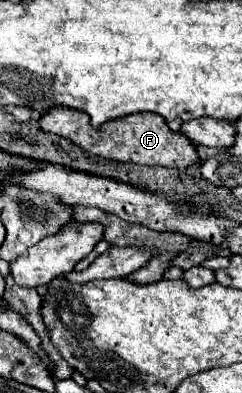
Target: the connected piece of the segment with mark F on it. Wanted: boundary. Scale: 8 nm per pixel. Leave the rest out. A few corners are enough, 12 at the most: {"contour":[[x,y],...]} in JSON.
{"contour":[[56,105],[48,133],[88,153],[136,165],[186,169],[198,153],[164,117],[134,113],[92,127]]}

